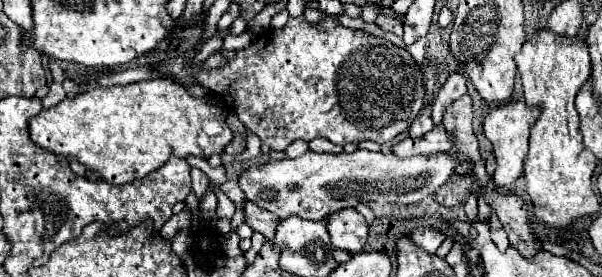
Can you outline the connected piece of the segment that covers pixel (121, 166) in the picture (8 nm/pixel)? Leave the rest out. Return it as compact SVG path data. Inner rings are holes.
M163 77L151 81L137 81L123 87L99 87L87 93L77 95L75 99L63 99L59 105L51 109L43 109L39 117L35 117L29 125L31 139L43 147L51 149L51 153L61 157L77 157L85 167L97 171L109 183L131 183L149 175L151 171L163 167L171 155L187 157L197 155L209 159L215 153L223 153L223 149L231 143L233 133L227 127L227 113L221 101L209 101L207 97L193 97L179 83ZM215 121L215 129L209 123Z

